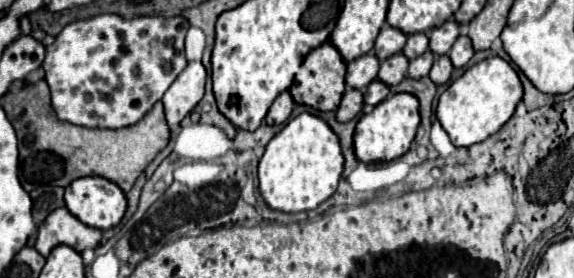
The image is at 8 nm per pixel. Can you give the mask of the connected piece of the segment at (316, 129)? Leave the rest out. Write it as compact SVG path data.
M300 114L292 118L266 146L264 156L258 164L258 190L268 208L278 212L304 212L314 210L318 204L328 200L340 182L344 168L344 156L340 150L338 136L330 126L314 116Z

